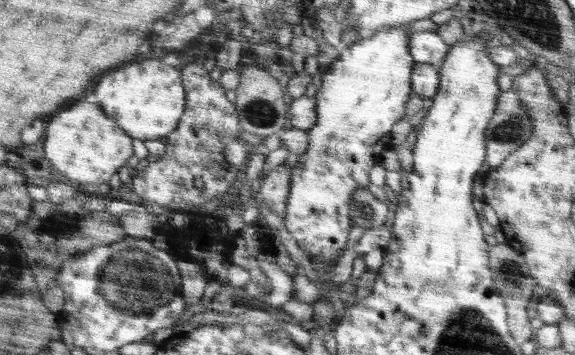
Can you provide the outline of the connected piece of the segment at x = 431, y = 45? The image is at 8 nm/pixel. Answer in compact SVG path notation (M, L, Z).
M424 31L411 36L408 49L415 63L436 65L448 54L448 47L436 31Z

